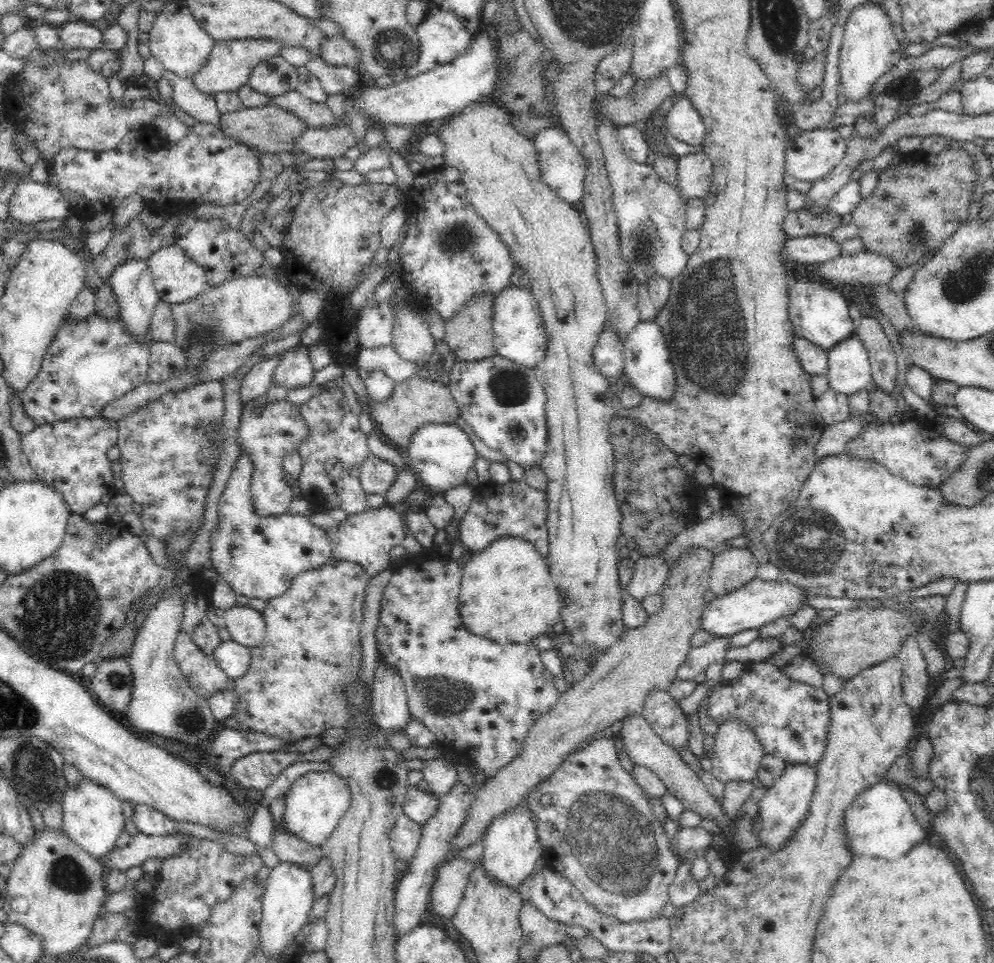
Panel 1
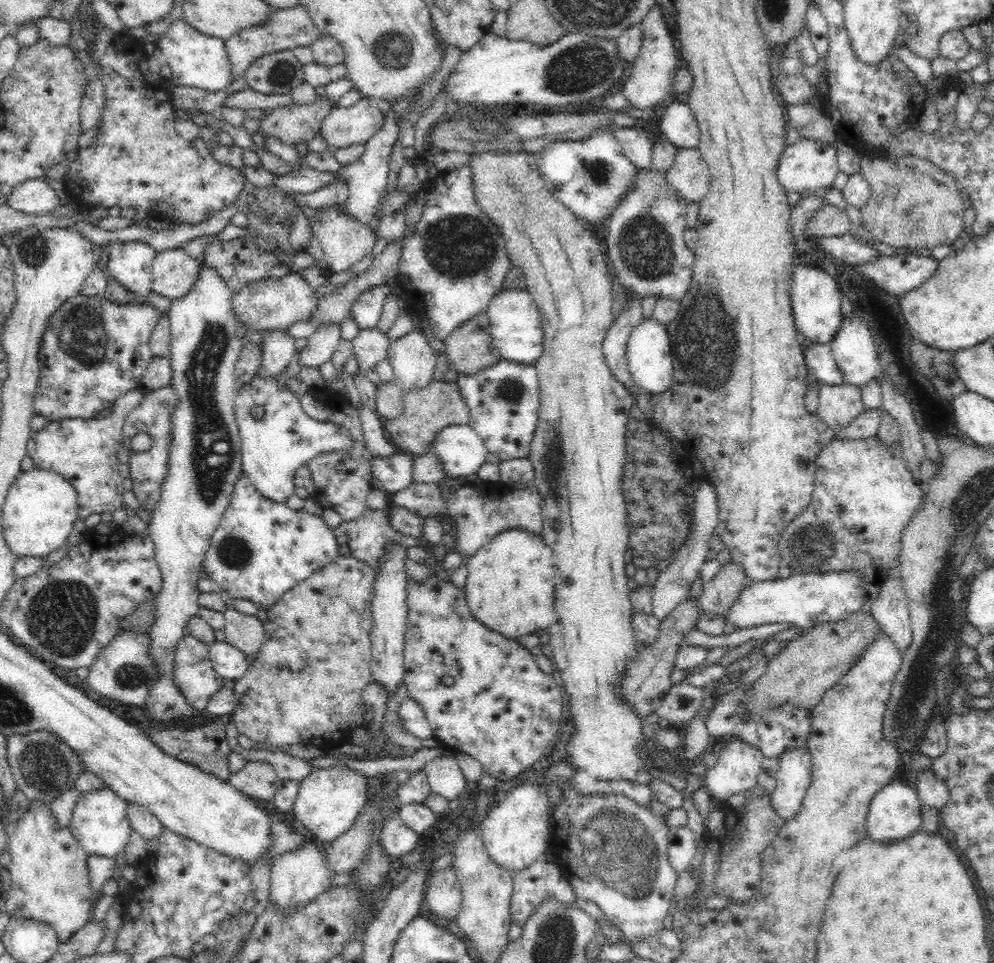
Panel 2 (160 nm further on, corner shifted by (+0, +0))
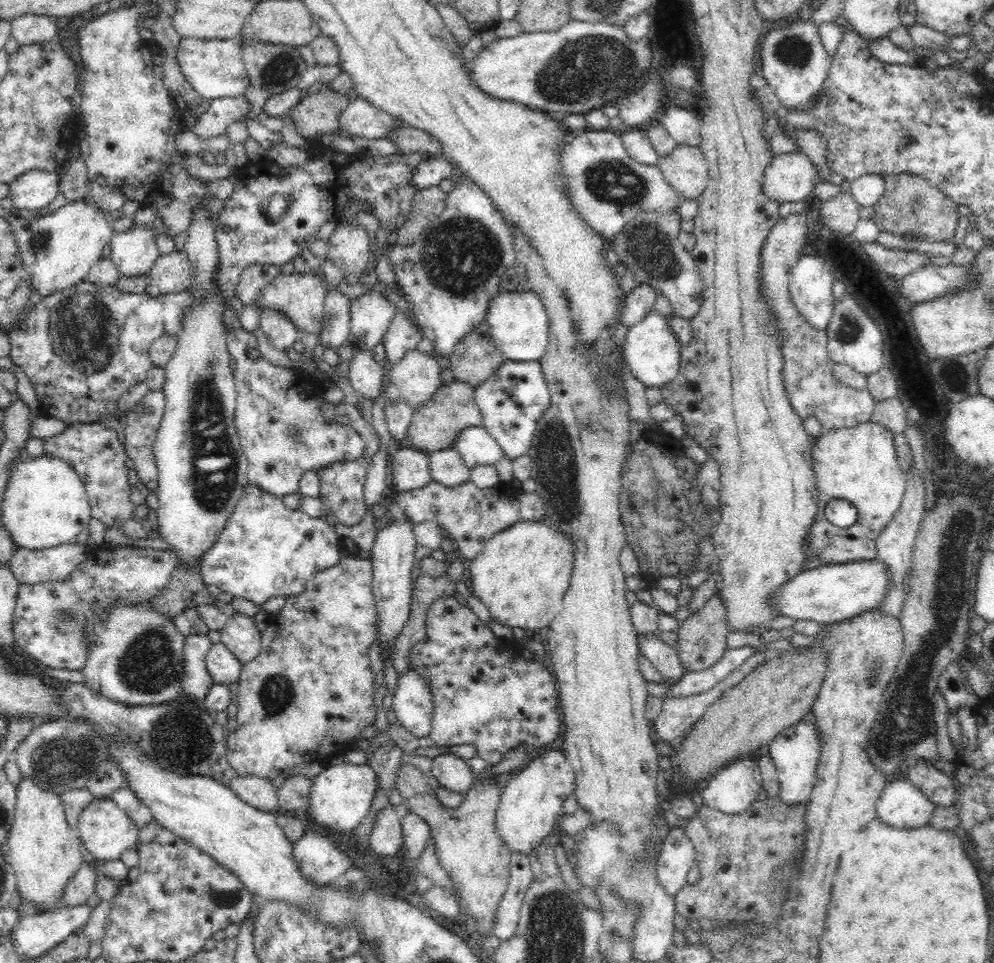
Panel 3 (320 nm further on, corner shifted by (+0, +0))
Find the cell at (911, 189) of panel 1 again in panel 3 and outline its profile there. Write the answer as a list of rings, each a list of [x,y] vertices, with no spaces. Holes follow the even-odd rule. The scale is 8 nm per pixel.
[[[907,172],[902,174],[883,175],[885,191],[880,200],[873,206],[873,222],[880,231],[893,235],[905,232],[925,236],[928,241],[950,242],[955,235],[960,213],[958,205],[952,203],[940,189],[933,187],[926,179]]]

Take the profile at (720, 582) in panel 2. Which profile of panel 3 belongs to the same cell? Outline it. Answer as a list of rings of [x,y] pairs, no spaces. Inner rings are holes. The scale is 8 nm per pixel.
[[[712,596],[704,608],[692,613],[680,624],[680,629],[676,633],[678,643],[673,648],[685,672],[710,668],[720,660],[728,644],[726,612],[721,599],[718,596]]]

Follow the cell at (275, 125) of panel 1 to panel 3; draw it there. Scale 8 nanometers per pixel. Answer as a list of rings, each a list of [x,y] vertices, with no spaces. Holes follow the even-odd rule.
[[[321,89],[318,94],[314,96],[306,96],[301,100],[295,108],[292,109],[292,119],[294,119],[294,126],[298,135],[306,137],[310,141],[319,139],[321,135],[330,135],[335,133],[340,128],[340,114],[349,106],[350,99],[348,94],[340,93],[332,89]]]

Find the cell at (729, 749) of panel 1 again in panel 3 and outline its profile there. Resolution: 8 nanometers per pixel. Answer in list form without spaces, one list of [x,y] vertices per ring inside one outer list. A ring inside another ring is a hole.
[[[754,756],[728,763],[707,782],[701,794],[703,804],[729,815],[744,812],[763,788],[763,778]]]

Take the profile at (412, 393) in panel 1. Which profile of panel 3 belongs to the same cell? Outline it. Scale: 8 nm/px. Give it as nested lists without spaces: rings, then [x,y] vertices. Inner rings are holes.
[[[454,380],[438,387],[427,403],[413,411],[407,439],[418,450],[436,452],[452,447],[460,431],[471,426],[483,426],[483,416],[474,400],[473,386]]]

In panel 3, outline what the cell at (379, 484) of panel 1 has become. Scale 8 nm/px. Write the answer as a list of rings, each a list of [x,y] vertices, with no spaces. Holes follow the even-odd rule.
[[[415,447],[394,449],[389,464],[389,481],[401,492],[422,488],[433,481],[429,453]]]

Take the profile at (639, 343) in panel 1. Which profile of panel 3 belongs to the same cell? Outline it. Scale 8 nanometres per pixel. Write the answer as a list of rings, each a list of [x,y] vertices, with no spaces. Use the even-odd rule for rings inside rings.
[[[652,309],[644,318],[629,327],[622,345],[623,356],[630,372],[646,387],[666,385],[676,378],[681,362],[681,346],[677,336],[672,332],[666,316]]]

